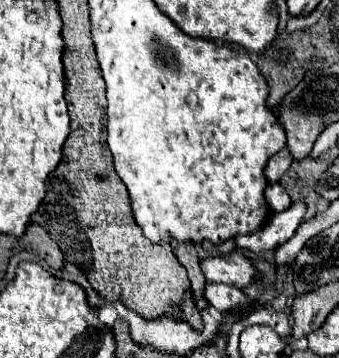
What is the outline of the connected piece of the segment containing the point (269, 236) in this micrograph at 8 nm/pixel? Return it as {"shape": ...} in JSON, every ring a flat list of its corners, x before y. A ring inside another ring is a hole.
{"shape":[[297,201,287,211,273,213,271,221,263,229,249,235,241,235,239,239,235,239,235,243,239,247,249,247,251,251,255,249,255,245,283,245,297,231,305,211,307,211,307,203]]}

